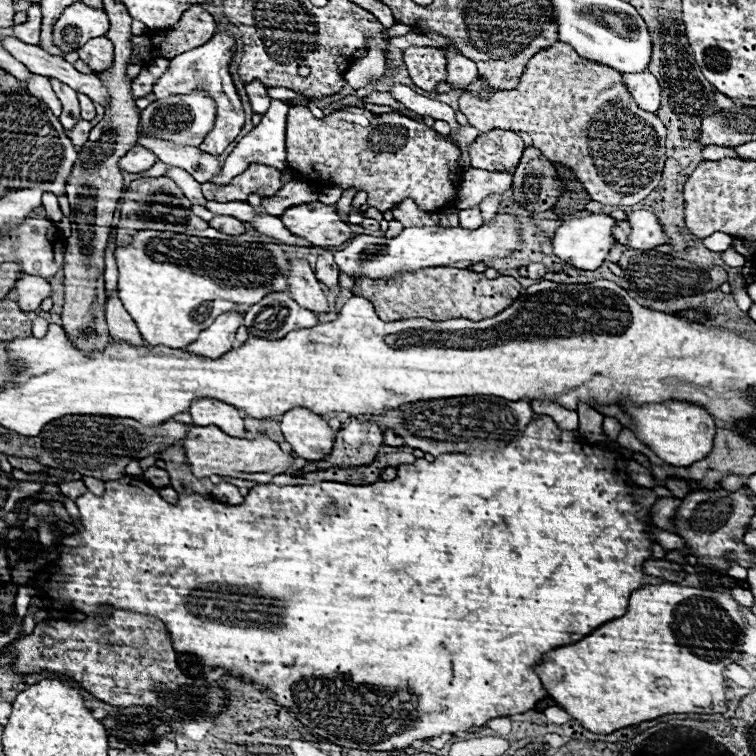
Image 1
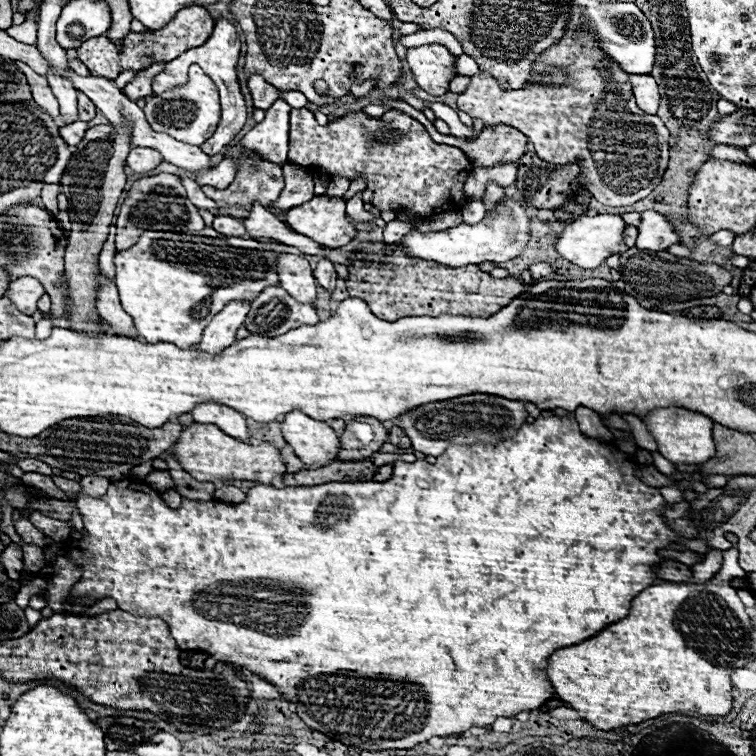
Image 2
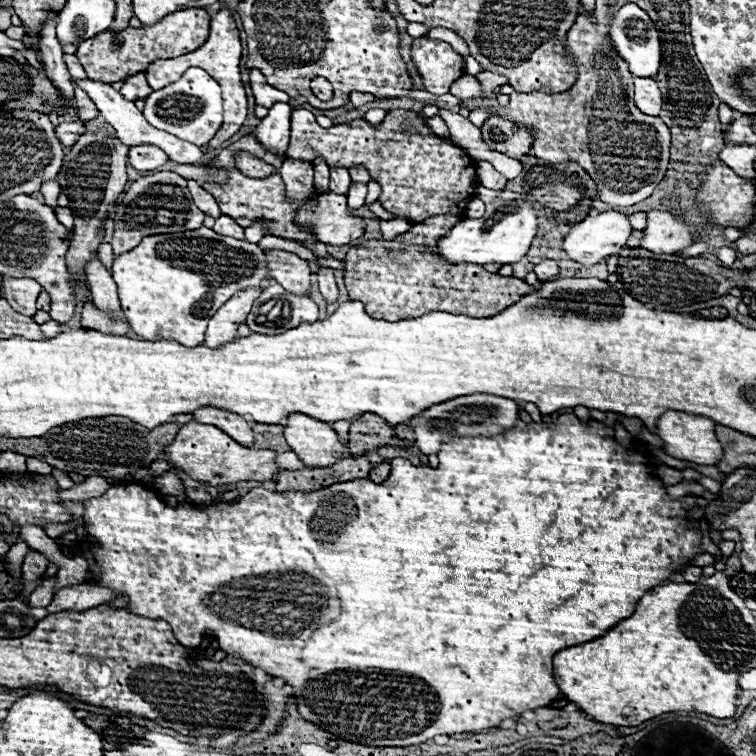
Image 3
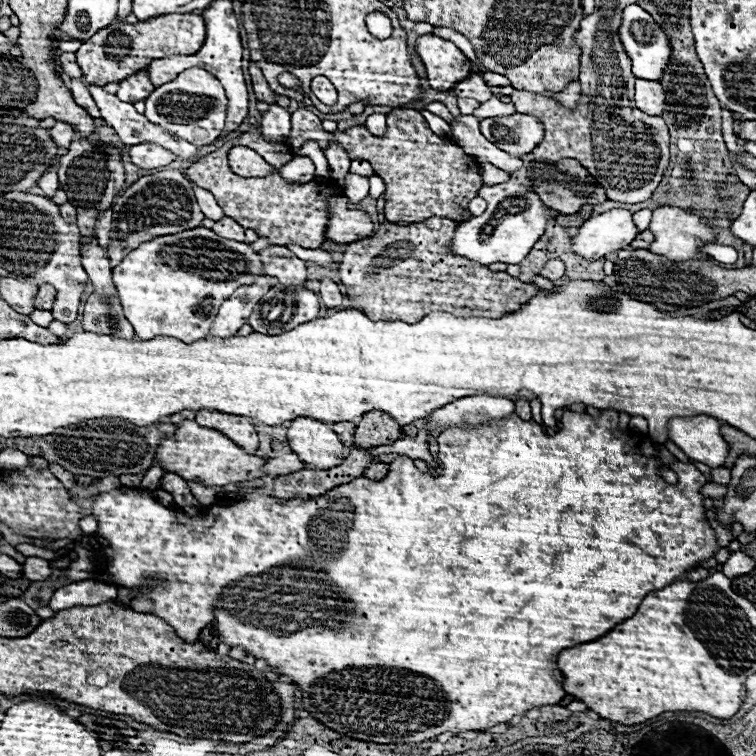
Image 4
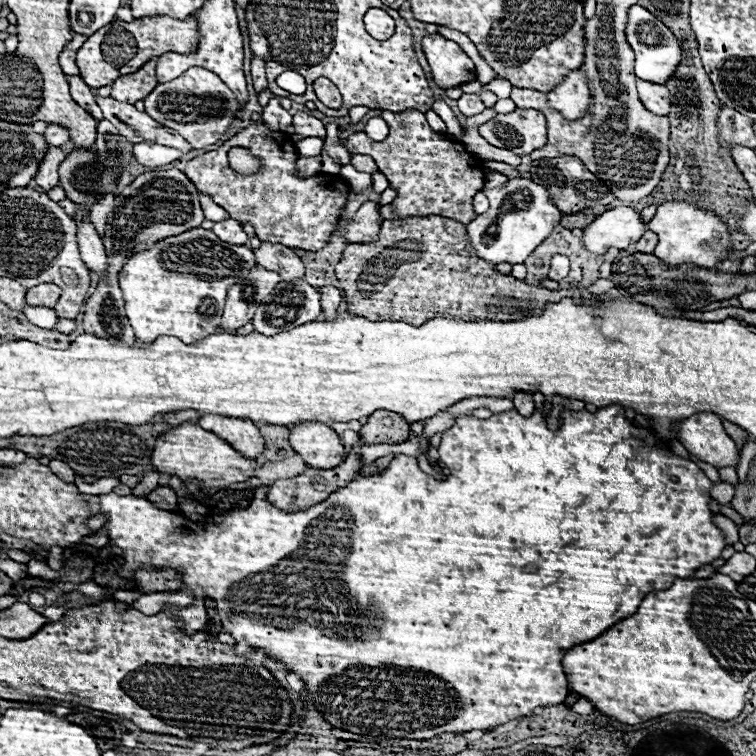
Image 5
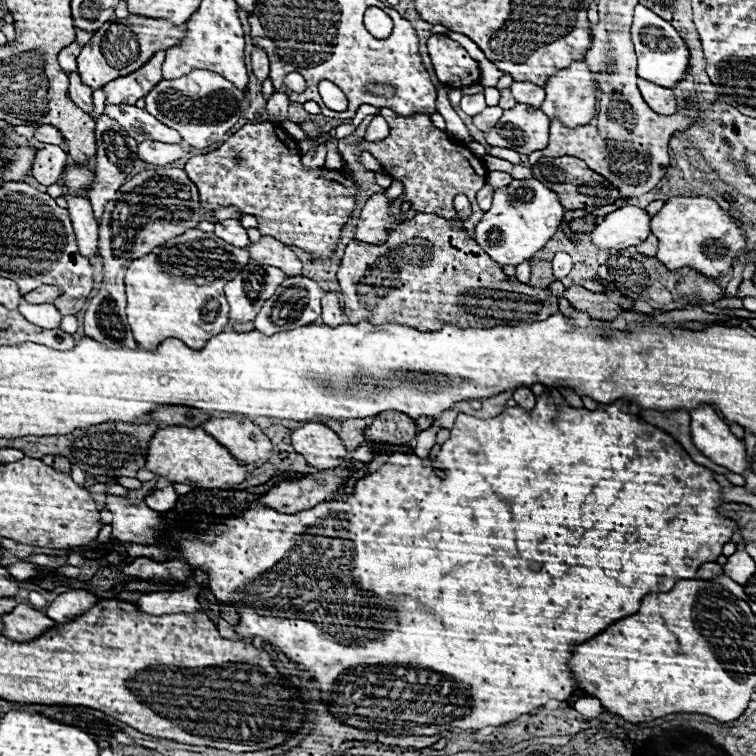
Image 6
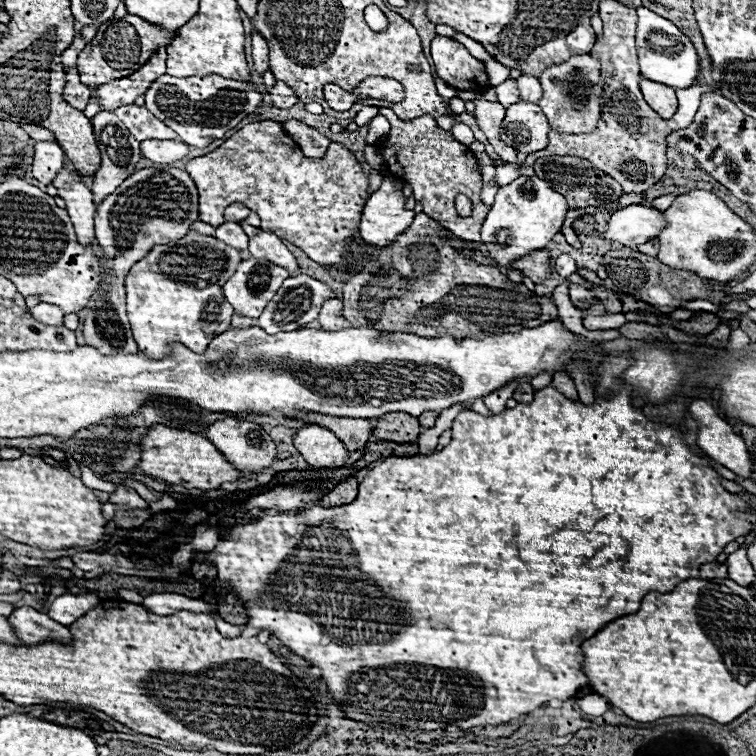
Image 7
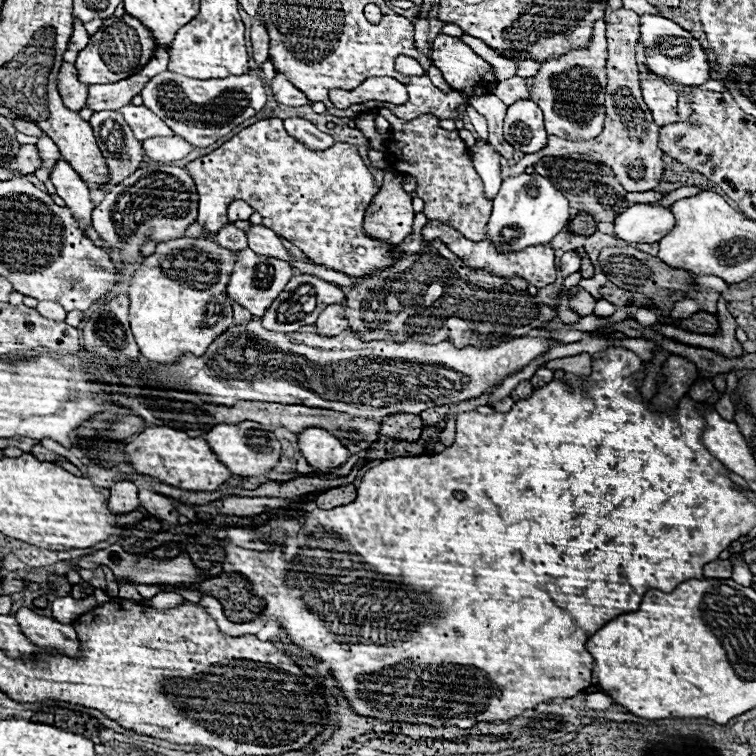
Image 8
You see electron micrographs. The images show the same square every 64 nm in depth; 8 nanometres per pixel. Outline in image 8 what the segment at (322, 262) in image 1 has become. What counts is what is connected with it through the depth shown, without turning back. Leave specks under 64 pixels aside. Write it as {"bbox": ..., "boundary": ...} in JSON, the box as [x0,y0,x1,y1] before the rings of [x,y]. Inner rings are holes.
{"bbox":[316,304,348,338],"boundary":[[[330,304],[326,306],[326,310],[318,316],[316,320],[316,334],[324,334],[328,338],[334,338],[336,334],[342,334],[344,330],[348,330],[348,320],[344,314],[344,306],[342,304]]]}

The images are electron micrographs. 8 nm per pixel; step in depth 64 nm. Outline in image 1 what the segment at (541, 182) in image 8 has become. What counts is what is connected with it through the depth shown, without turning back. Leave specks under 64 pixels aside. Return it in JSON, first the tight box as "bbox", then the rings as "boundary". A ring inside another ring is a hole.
{"bbox":[338,212,520,278],"boundary":[[[498,212],[490,224],[482,224],[476,230],[466,228],[440,228],[440,226],[424,226],[424,228],[404,228],[404,232],[392,240],[374,238],[374,236],[354,236],[346,250],[338,252],[338,266],[348,276],[368,276],[368,278],[390,278],[396,272],[412,272],[418,268],[430,266],[452,266],[452,268],[468,268],[476,262],[498,260],[510,256],[518,250],[520,244],[520,220],[514,214]]]}

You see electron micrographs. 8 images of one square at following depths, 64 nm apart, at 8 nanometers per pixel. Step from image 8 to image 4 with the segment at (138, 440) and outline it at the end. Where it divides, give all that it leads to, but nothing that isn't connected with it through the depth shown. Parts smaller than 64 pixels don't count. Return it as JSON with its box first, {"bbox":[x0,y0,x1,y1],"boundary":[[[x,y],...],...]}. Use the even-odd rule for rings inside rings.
{"bbox":[156,420,266,486],"boundary":[[[194,420],[182,422],[172,438],[164,438],[160,442],[160,450],[156,450],[156,464],[166,472],[180,474],[184,480],[196,480],[204,486],[226,486],[230,482],[246,482],[254,478],[262,478],[262,466],[266,464],[266,456],[260,458],[256,454],[246,454],[240,446],[228,440],[224,434],[198,426]]]}

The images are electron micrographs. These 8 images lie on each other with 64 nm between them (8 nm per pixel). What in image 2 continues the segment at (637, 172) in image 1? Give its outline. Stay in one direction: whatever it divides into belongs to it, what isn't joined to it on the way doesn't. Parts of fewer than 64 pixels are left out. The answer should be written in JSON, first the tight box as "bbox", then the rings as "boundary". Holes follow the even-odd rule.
{"bbox":[458,30,668,206],"boundary":[[[578,30],[576,34],[564,34],[564,38],[546,50],[540,60],[536,60],[536,70],[546,72],[550,66],[564,68],[568,72],[568,82],[560,88],[550,88],[544,84],[530,84],[524,90],[500,90],[496,84],[486,82],[486,76],[474,74],[470,88],[458,96],[458,108],[468,112],[472,118],[480,118],[484,126],[490,124],[508,124],[524,132],[532,144],[538,158],[544,158],[552,164],[578,164],[582,174],[588,178],[590,194],[606,204],[606,206],[632,206],[644,200],[662,180],[664,170],[668,166],[668,128],[658,116],[644,114],[634,98],[632,84],[628,82],[628,74],[616,66],[600,50],[600,42],[596,42],[594,34],[586,30]]]}

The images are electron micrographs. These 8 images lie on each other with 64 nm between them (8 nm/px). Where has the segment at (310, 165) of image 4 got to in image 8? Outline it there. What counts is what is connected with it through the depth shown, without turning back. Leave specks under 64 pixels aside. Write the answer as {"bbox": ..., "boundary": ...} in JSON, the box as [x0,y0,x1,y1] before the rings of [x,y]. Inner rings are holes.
{"bbox":[284,116,336,150],"boundary":[[[296,116],[294,118],[286,118],[284,120],[284,128],[288,130],[290,136],[298,138],[302,144],[306,144],[312,150],[324,150],[324,148],[336,144],[336,140],[330,134],[320,132],[314,124],[310,124],[304,118],[296,118]]]}

